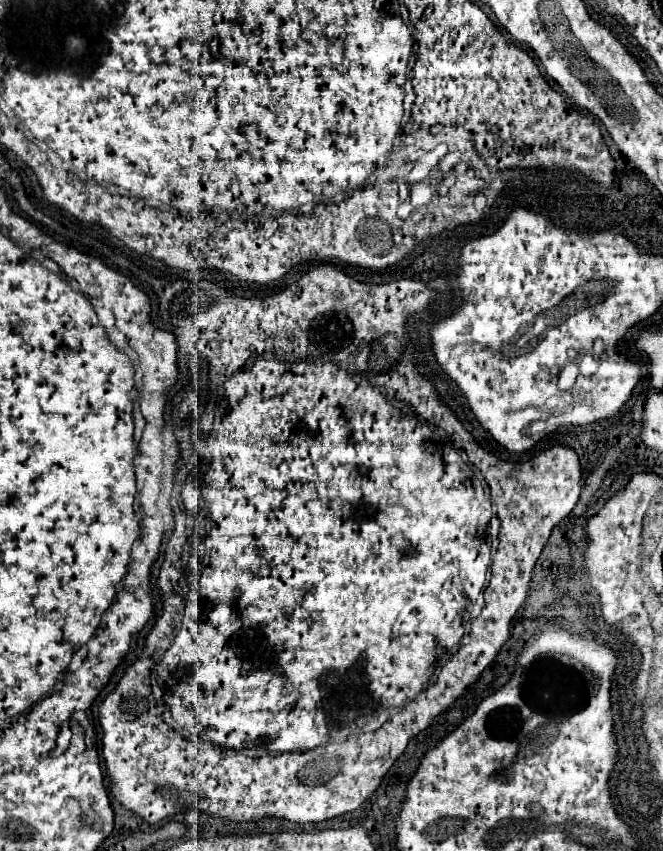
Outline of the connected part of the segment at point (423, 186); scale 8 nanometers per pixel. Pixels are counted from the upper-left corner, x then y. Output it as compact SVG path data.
M415 183L415 189L410 189L411 211L418 209L419 204L429 204L431 200L431 187L427 183Z

